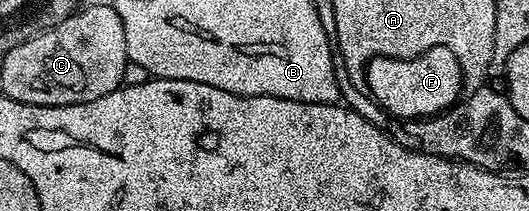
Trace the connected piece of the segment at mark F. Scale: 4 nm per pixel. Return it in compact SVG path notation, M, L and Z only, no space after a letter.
M442 44L427 45L427 48L410 55L391 55L387 52L371 53L360 64L365 74L368 93L383 109L399 118L429 118L431 114L451 105L463 86L463 74L453 50Z

